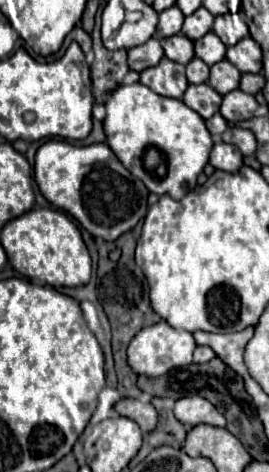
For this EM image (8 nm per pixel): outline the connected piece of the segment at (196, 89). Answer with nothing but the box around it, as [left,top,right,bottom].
[182,83,222,119]

